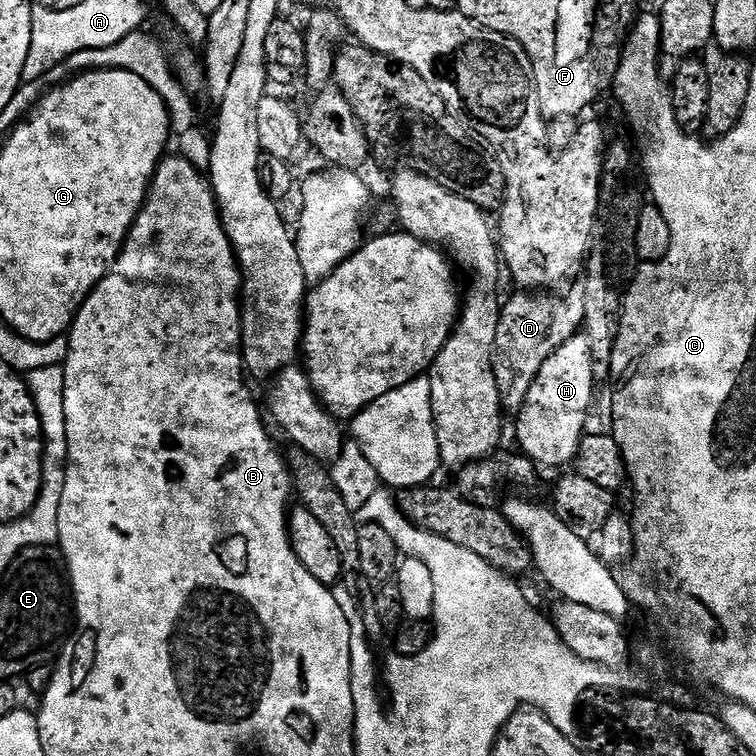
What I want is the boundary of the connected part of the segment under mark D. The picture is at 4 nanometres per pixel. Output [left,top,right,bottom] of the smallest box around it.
[492,290,584,410]

